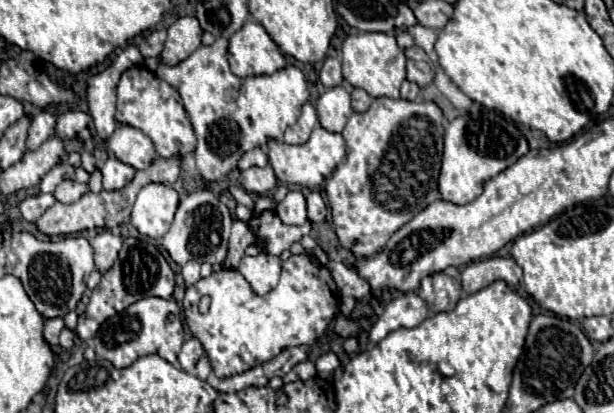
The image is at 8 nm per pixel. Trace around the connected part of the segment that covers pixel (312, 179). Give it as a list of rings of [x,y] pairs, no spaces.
[[[316,125],[310,139],[302,145],[288,145],[276,139],[268,141],[268,161],[276,173],[276,179],[280,183],[292,183],[302,187],[318,187],[324,183],[324,179],[336,169],[336,165],[346,157],[346,143],[340,133],[330,133],[324,127]]]

